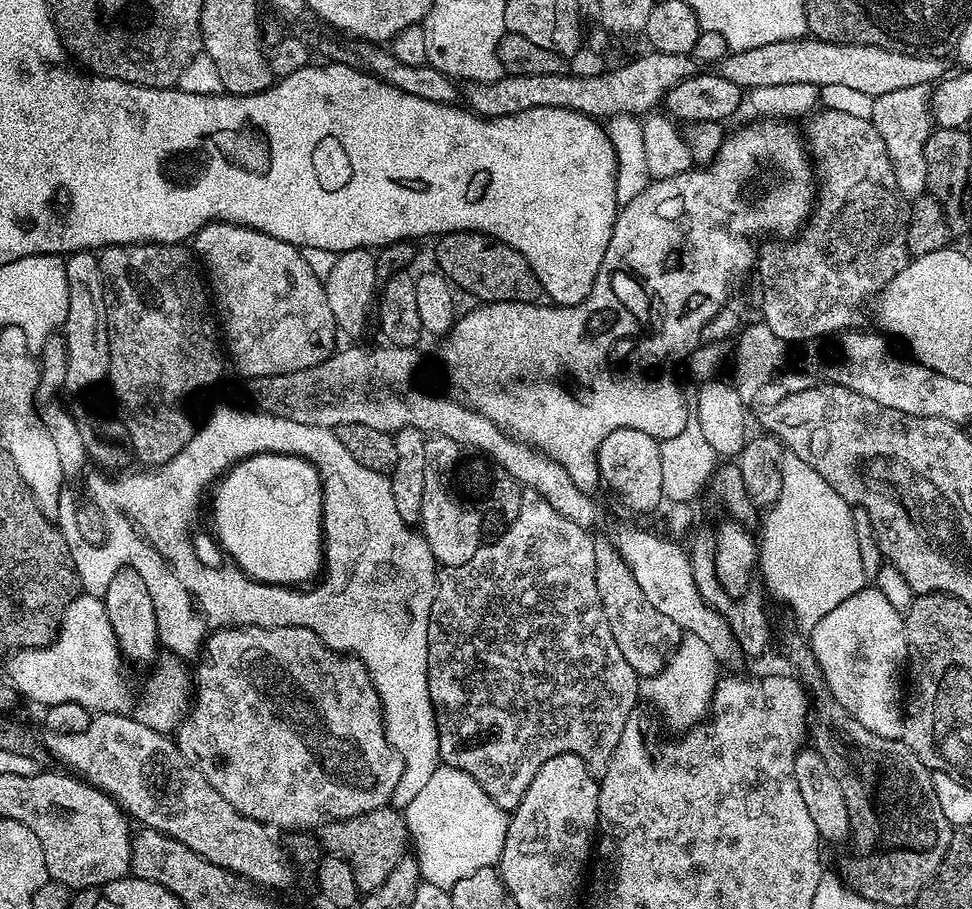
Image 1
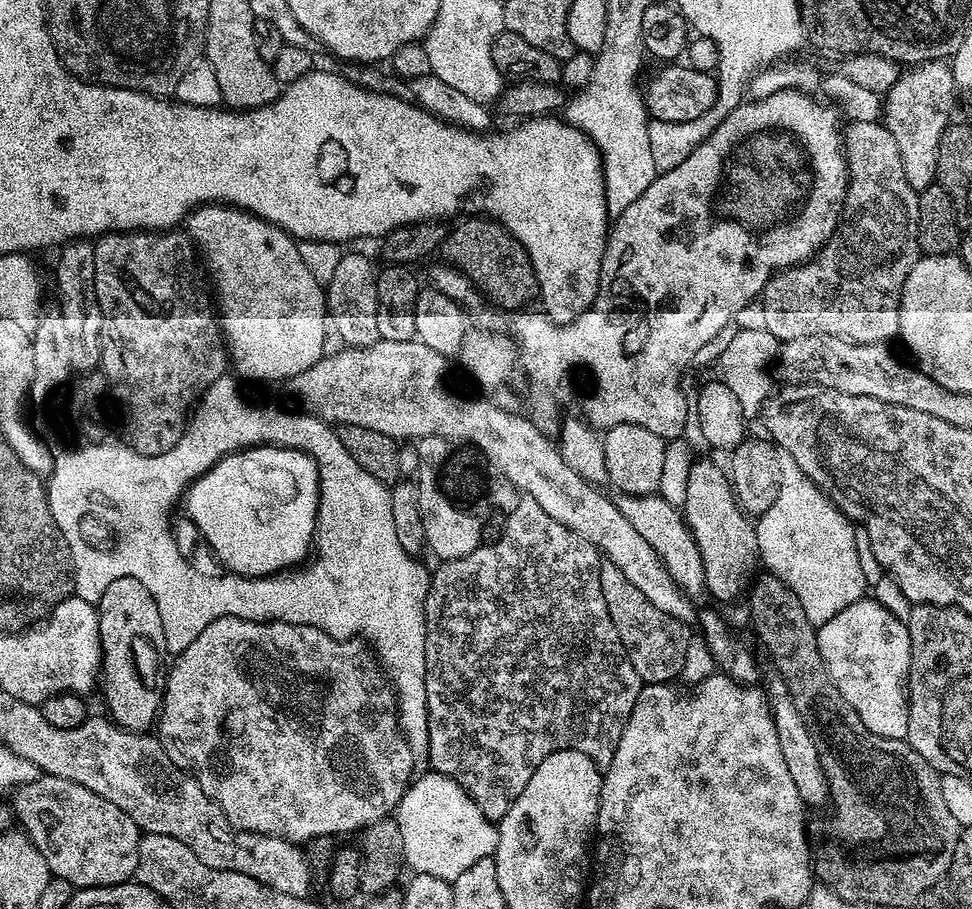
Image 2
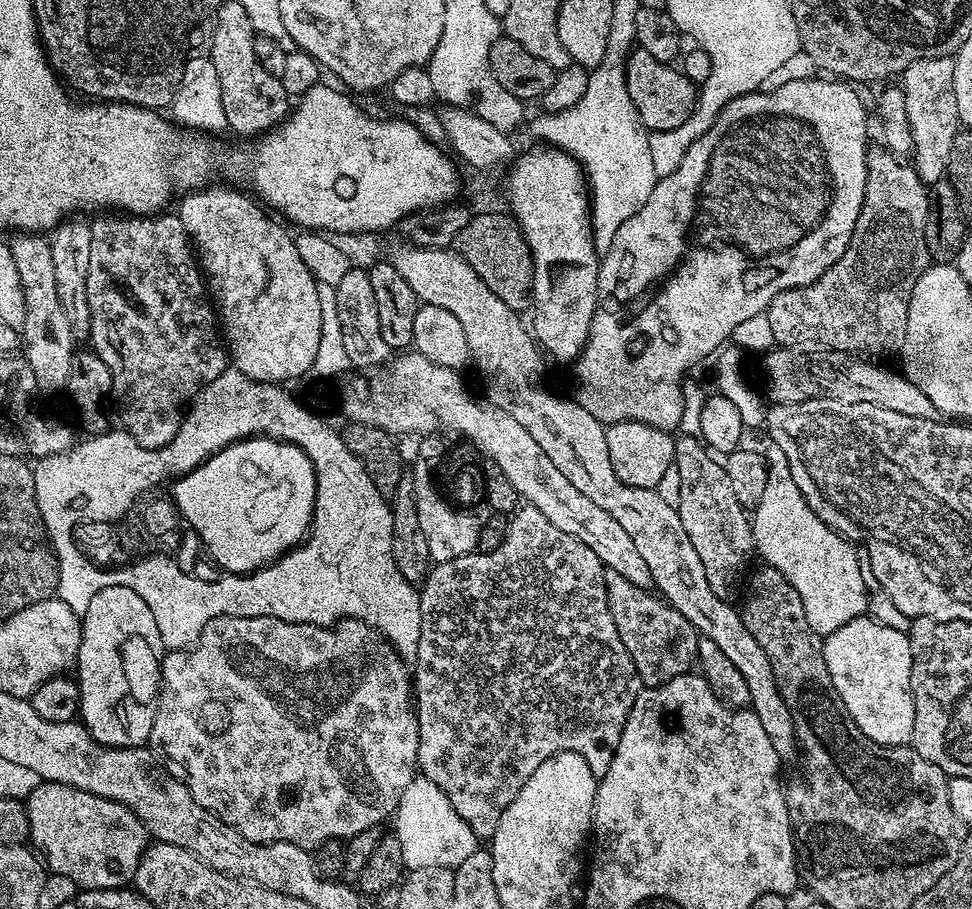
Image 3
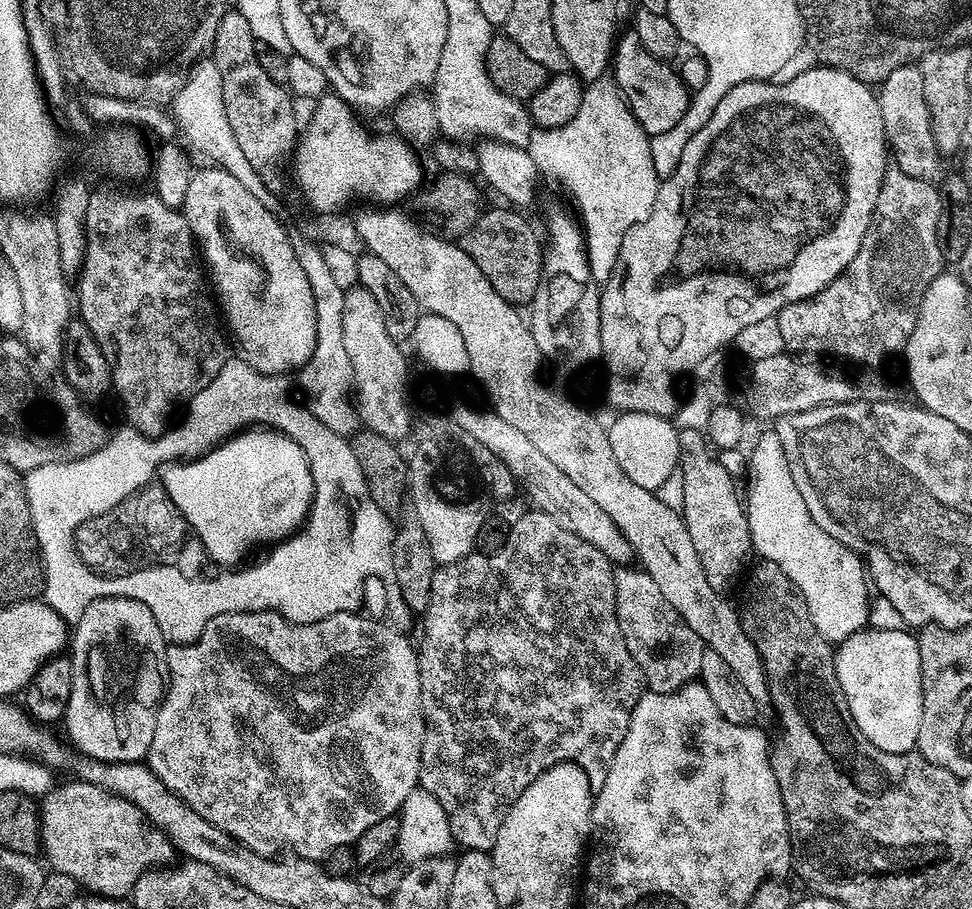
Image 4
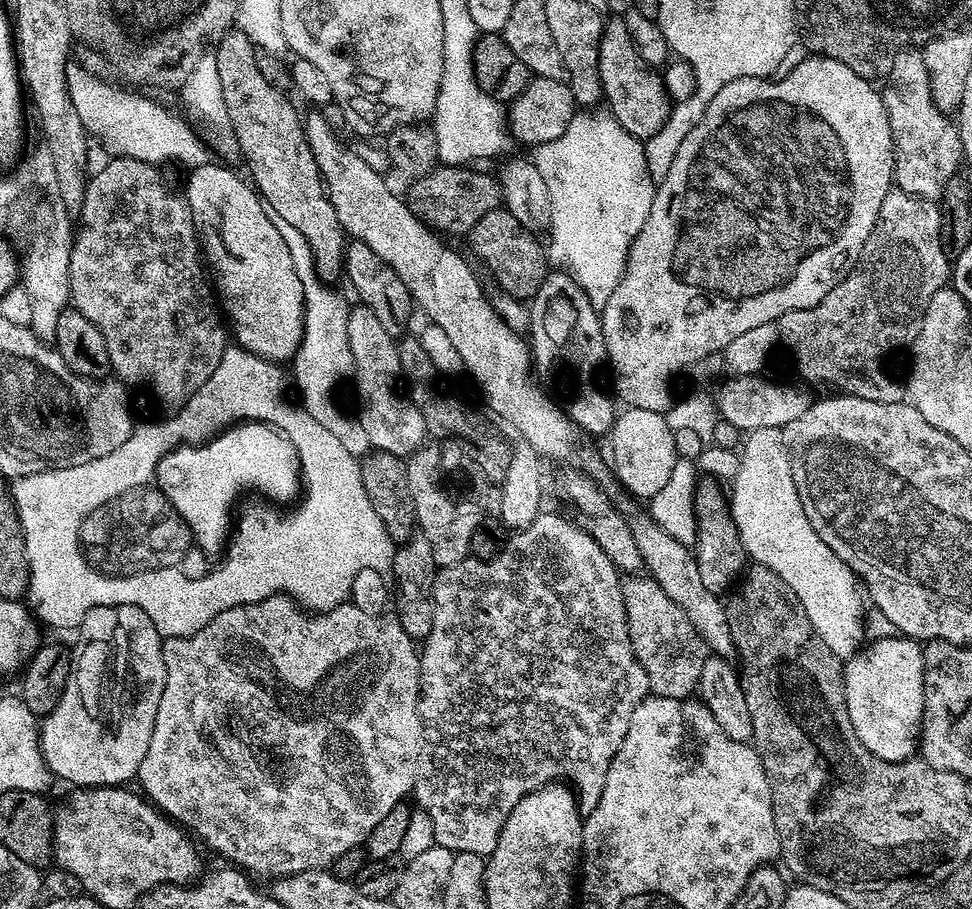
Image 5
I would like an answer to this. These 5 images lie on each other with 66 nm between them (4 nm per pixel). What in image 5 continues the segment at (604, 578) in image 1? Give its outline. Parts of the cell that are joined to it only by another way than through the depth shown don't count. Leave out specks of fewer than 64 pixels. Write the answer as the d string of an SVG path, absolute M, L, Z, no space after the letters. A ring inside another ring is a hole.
M628 574L621 579L620 585L630 646L642 670L646 670L649 693L662 698L691 697L697 691L699 674L710 655L708 643L698 634L690 618L686 618L682 606L678 606L651 576Z

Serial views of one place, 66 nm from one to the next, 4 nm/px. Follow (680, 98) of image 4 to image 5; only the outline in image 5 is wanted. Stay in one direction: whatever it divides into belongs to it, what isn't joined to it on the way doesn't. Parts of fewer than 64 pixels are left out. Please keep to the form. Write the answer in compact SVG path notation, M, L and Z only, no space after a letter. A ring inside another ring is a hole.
M609 15L604 24L598 46L598 74L601 76L602 100L612 117L641 142L658 134L670 111L664 77L644 61L642 54L638 54L630 38L630 30L626 30L623 15Z

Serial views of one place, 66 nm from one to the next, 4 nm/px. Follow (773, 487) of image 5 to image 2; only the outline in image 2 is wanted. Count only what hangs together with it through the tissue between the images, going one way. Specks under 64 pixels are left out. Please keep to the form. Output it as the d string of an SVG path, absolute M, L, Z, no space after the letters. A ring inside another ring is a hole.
M791 462L784 464L778 498L774 498L774 506L764 512L762 522L755 527L760 539L759 559L763 567L768 567L765 569L771 575L777 576L786 582L786 586L790 586L790 590L794 590L798 602L802 602L802 610L806 610L806 618L810 618L813 626L825 624L834 618L834 614L846 610L846 606L865 599L864 564L860 561L860 548L856 545L857 525L805 478L798 465Z

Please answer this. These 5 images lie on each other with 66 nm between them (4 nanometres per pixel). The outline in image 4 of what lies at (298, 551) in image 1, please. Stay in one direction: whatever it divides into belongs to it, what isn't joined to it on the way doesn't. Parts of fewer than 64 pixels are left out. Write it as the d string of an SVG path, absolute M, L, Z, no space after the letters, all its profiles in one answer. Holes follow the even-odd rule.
M269 428L247 429L204 456L165 465L160 483L205 552L224 568L239 565L256 544L276 544L293 535L307 519L313 498L313 475L305 452L293 439Z

